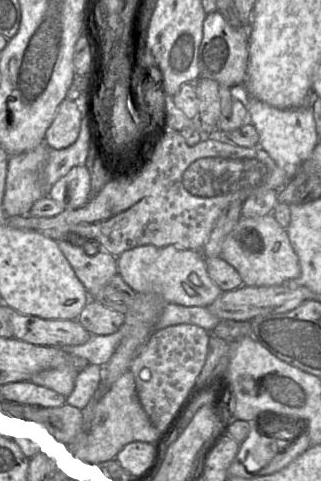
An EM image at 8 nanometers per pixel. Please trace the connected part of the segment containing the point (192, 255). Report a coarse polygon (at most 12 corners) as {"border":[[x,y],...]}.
{"border":[[143,245],[117,257],[136,293],[207,307],[222,293],[202,251]]}

